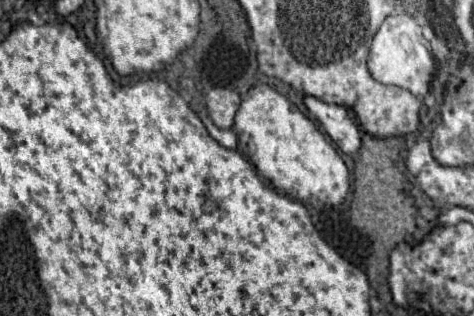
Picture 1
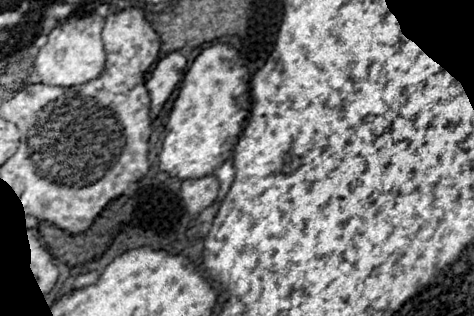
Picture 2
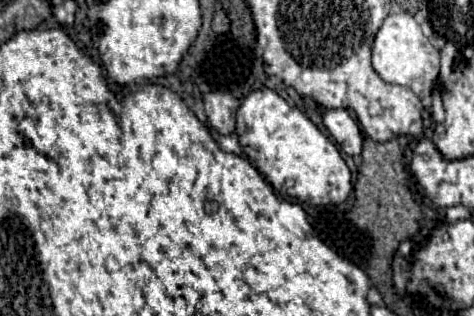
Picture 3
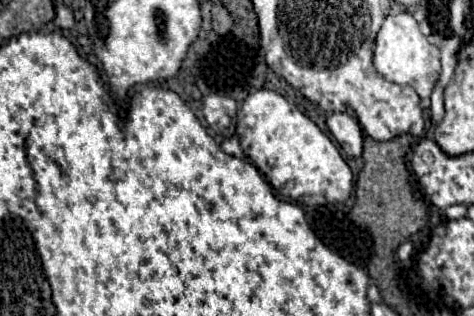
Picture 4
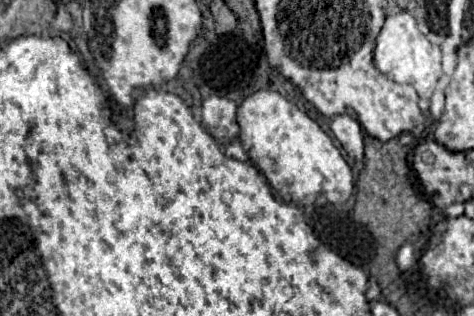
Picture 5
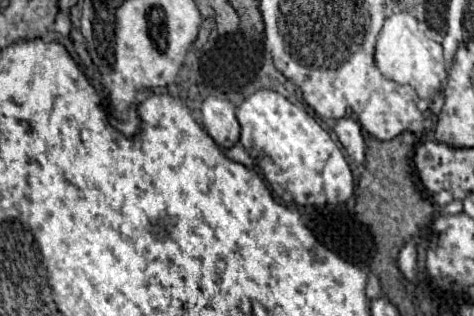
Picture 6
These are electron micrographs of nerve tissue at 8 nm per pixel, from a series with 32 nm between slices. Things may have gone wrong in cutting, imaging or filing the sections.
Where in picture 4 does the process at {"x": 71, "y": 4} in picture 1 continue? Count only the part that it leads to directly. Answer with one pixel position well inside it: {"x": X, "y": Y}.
{"x": 64, "y": 19}

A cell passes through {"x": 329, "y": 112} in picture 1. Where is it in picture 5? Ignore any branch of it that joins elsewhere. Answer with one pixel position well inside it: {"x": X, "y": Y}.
{"x": 348, "y": 130}

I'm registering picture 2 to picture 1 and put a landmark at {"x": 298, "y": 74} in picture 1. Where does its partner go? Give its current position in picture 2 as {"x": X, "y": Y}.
{"x": 135, "y": 139}

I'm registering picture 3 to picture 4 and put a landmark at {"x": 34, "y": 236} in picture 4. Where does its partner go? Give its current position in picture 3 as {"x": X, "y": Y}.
{"x": 34, "y": 236}

